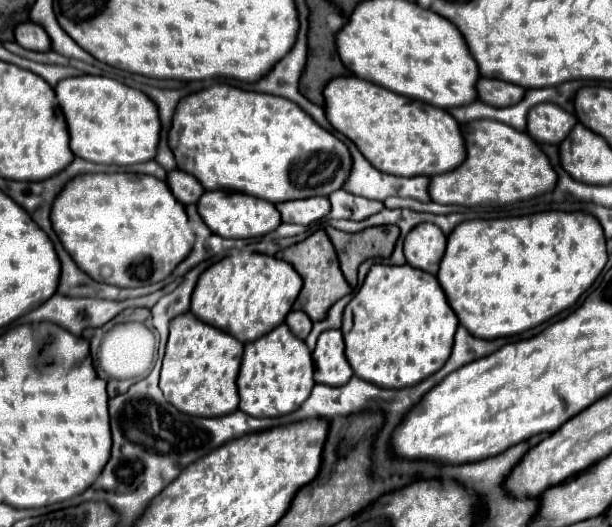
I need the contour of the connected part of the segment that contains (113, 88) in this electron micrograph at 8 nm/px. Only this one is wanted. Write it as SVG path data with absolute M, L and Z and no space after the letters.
M79 75L57 83L55 97L65 115L75 157L105 165L133 165L155 157L161 121L155 103L145 93L109 77Z

